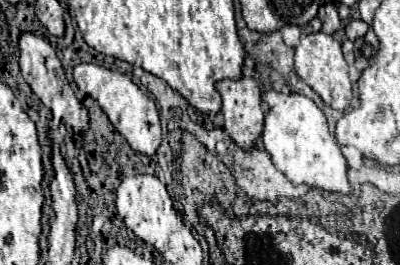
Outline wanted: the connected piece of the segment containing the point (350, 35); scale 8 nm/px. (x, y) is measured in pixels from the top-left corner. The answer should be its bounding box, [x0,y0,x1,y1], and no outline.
[345,19,369,41]

